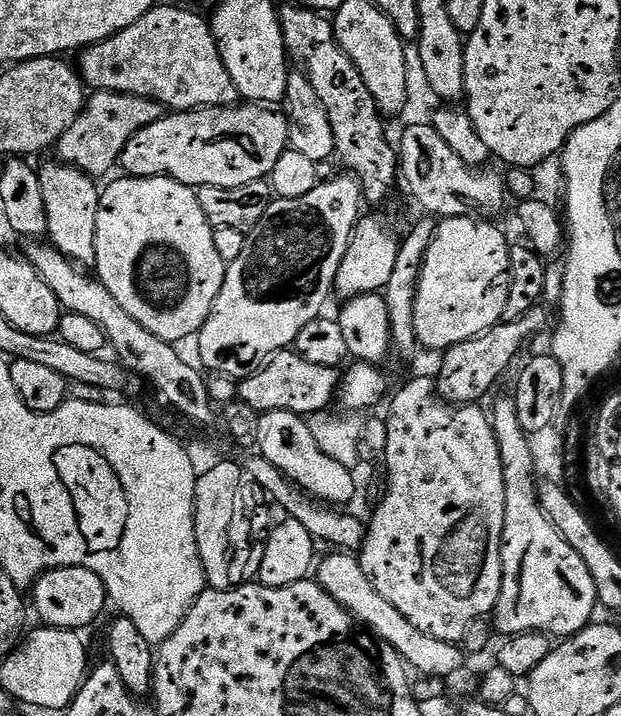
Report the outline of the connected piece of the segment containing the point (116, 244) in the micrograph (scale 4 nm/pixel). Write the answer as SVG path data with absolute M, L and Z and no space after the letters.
M125 175L124 180L116 180L113 184L104 184L98 202L98 226L96 227L96 267L95 275L104 283L106 290L118 298L118 306L134 318L134 322L139 322L141 326L146 326L150 334L158 334L158 338L167 340L169 344L179 345L179 340L184 340L187 336L195 337L200 328L210 318L214 302L218 298L218 290L222 290L224 281L225 264L222 262L218 250L214 246L214 234L212 233L212 223L202 214L202 206L198 206L196 197L197 189L188 188L185 184L179 184L177 180L172 180L168 176L129 176Z

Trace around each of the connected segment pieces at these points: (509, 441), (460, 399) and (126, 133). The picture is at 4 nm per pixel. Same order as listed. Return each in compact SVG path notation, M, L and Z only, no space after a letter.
M511 395L500 396L490 407L492 429L496 431L498 450L502 458L502 470L506 482L506 518L502 526L502 590L498 594L498 602L494 609L494 628L501 632L501 637L517 636L523 632L543 632L549 638L567 638L578 634L583 628L593 623L595 612L598 612L596 587L594 578L590 578L590 570L586 570L586 562L578 558L578 550L558 534L558 530L546 518L540 505L538 480L534 460L531 457L529 433L522 430L522 422L518 422L518 406Z
M537 306L531 308L521 320L514 322L495 324L490 330L486 330L481 336L475 336L472 340L467 340L461 344L456 344L443 353L444 361L440 364L440 377L435 377L434 383L436 386L436 393L441 396L443 400L448 401L450 404L474 404L483 401L483 396L495 386L500 380L500 375L507 370L512 364L512 359L519 354L524 348L524 343L527 342L531 336L536 336L539 332L547 333L548 316L543 312L543 307Z
M93 91L87 97L78 118L74 118L66 134L62 134L60 143L55 145L55 155L63 163L73 164L90 177L101 178L100 176L106 175L112 167L115 169L119 165L126 142L130 142L130 138L134 138L138 130L158 122L161 115L161 104L150 98L131 96L125 92Z

